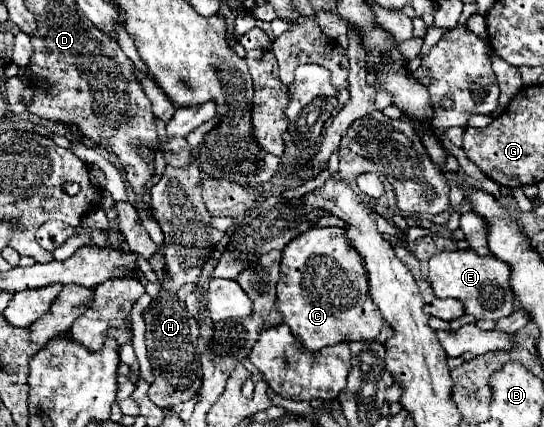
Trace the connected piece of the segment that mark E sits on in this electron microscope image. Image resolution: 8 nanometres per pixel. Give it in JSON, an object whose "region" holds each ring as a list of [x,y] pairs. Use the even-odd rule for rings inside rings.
{"region":[[[455,250],[439,252],[429,260],[427,282],[437,298],[457,298],[465,306],[465,314],[479,320],[499,320],[511,316],[515,310],[513,292],[509,288],[511,268],[509,264],[497,260],[495,256],[479,256],[475,250]]]}

